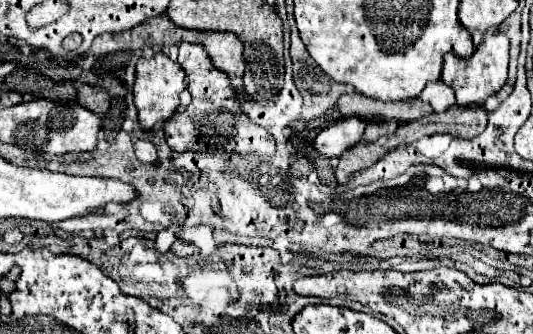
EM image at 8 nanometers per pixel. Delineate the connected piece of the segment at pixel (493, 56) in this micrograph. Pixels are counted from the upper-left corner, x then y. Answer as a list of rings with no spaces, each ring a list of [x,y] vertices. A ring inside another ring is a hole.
[[[486,33],[482,37],[482,43],[476,47],[474,55],[470,59],[460,59],[456,55],[444,57],[444,67],[442,67],[442,81],[450,85],[456,93],[456,105],[460,107],[472,107],[472,105],[484,105],[484,101],[498,93],[508,77],[508,47],[510,41],[504,33]]]

